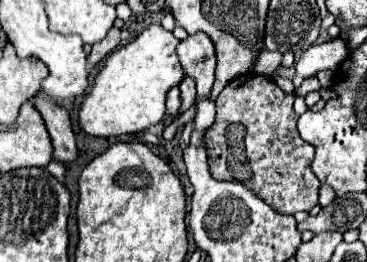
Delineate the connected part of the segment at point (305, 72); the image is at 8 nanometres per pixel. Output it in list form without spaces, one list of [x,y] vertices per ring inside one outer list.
[[[332,39],[328,43],[310,45],[308,49],[302,51],[300,59],[294,65],[296,69],[294,86],[299,87],[304,79],[314,77],[318,71],[338,69],[346,57],[348,57],[348,49],[342,39]]]

